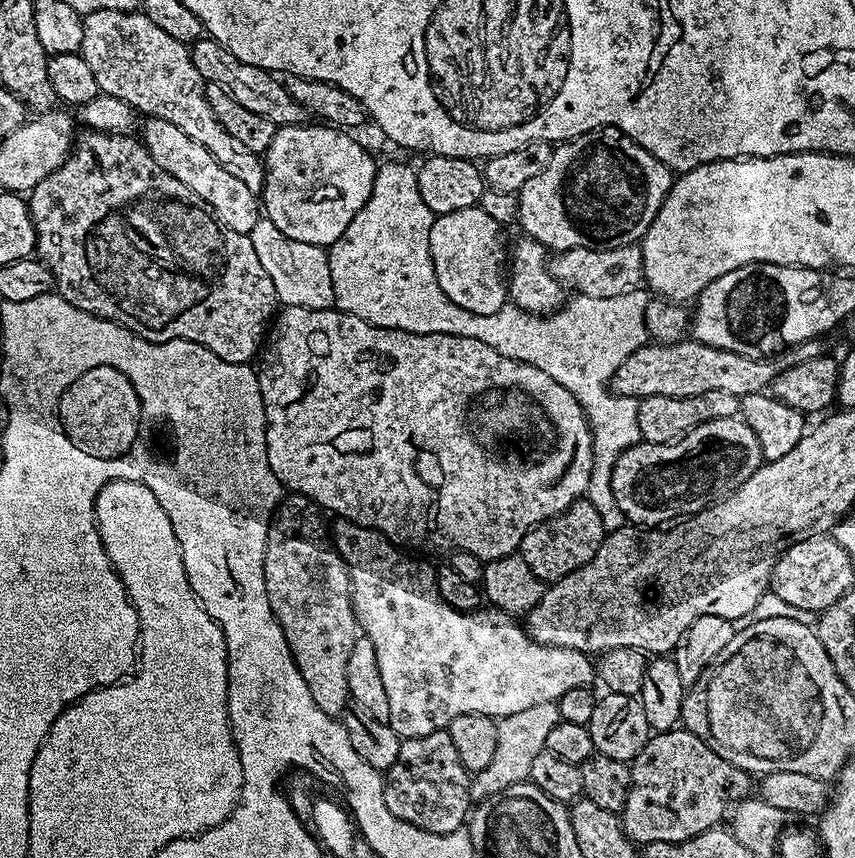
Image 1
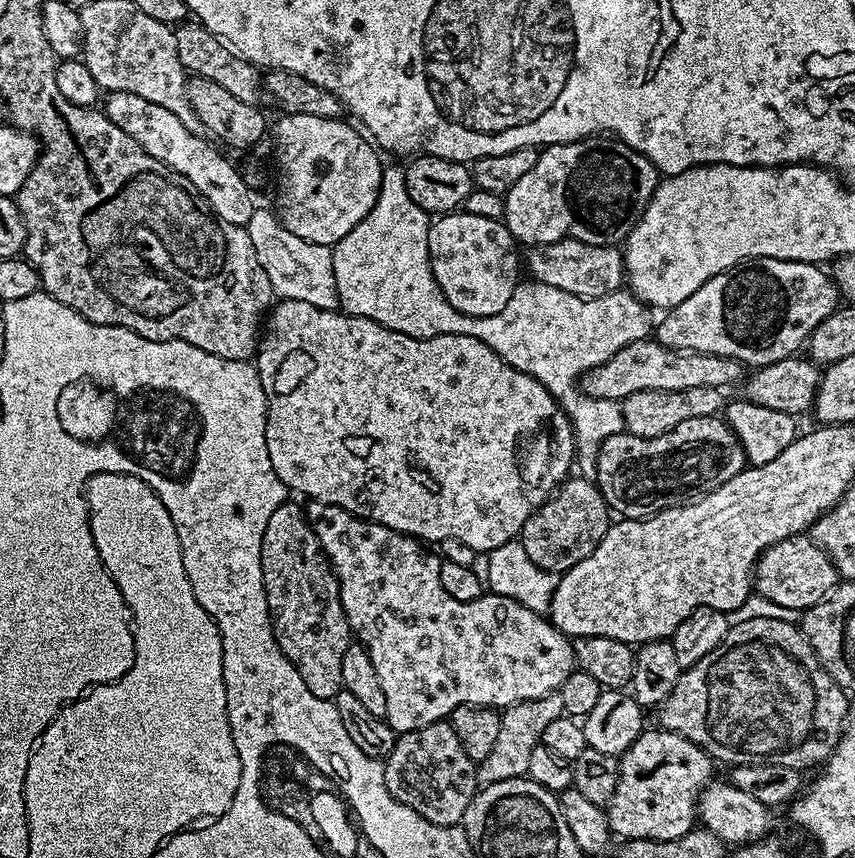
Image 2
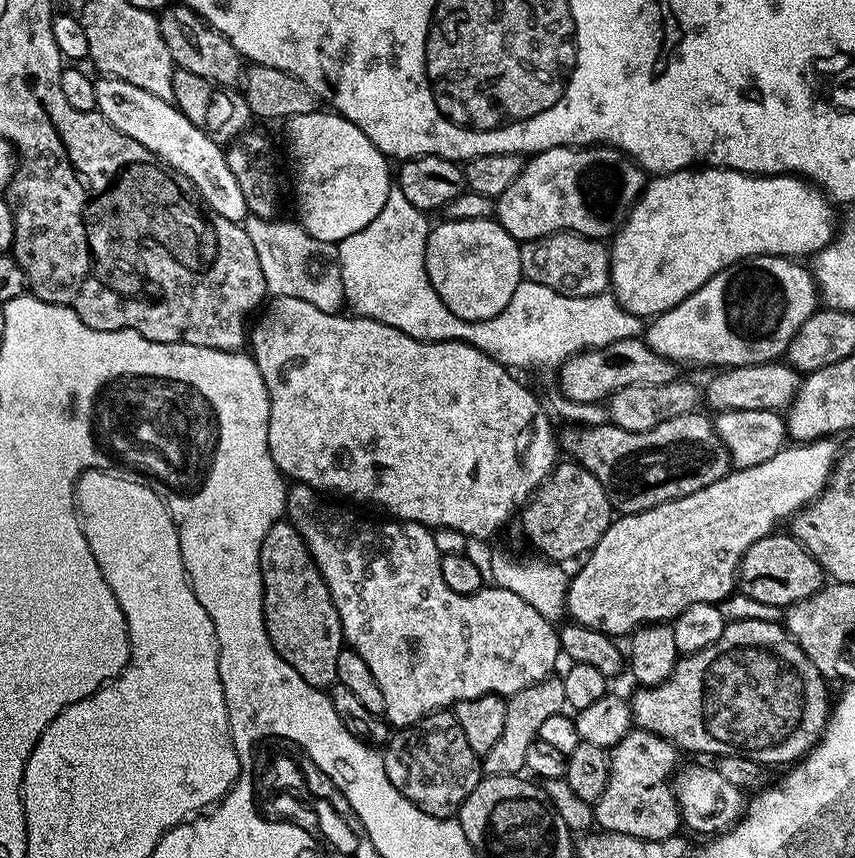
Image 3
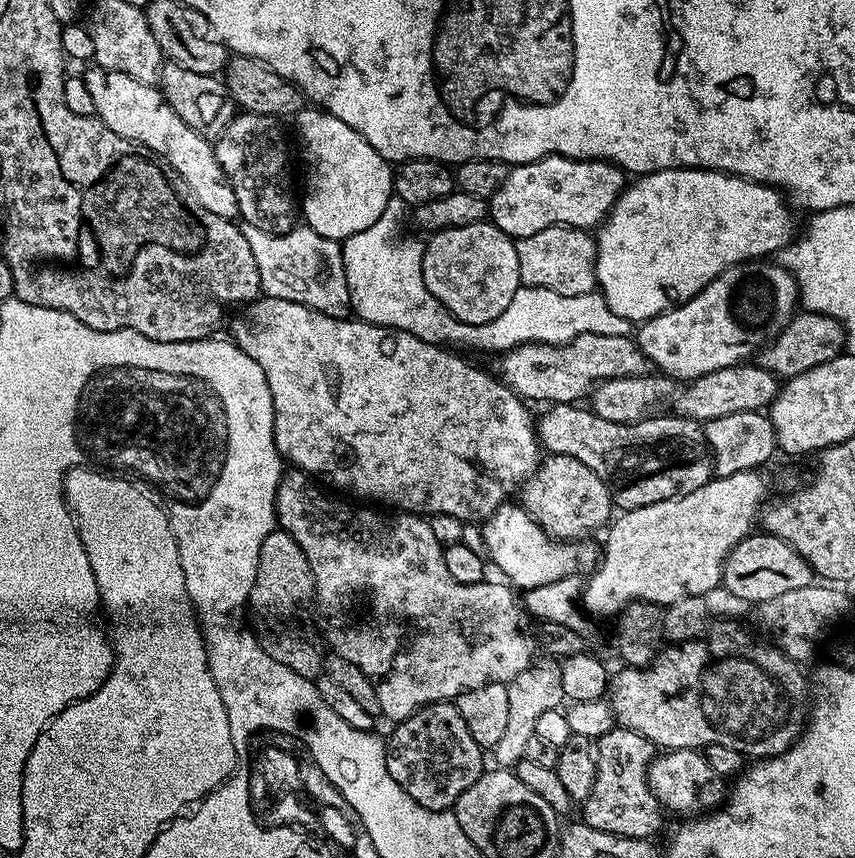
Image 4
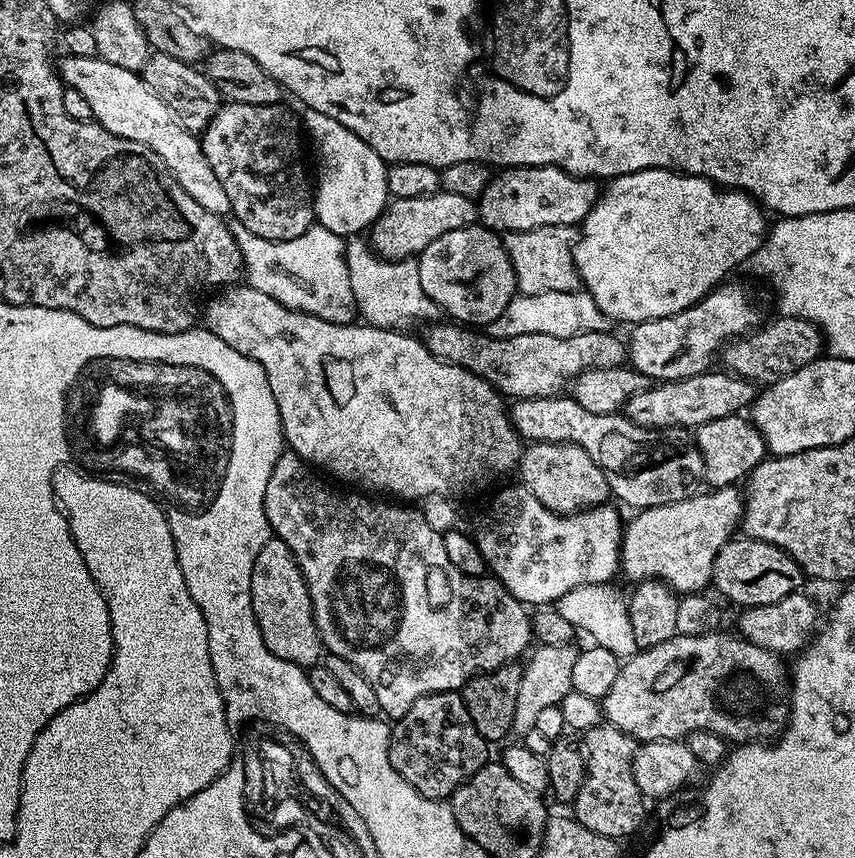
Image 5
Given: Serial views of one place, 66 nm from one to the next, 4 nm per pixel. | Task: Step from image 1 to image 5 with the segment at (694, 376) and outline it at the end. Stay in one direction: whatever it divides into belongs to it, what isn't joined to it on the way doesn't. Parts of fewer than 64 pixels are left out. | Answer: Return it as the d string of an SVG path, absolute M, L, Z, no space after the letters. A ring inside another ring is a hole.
M432 322L423 329L425 332L422 333L422 339L430 354L482 377L505 398L529 400L543 396L559 396L578 374L591 368L606 370L608 366L625 363L628 358L625 341L619 340L615 331L579 332L573 336L518 334L498 338L480 330L473 330L460 322L444 323Z

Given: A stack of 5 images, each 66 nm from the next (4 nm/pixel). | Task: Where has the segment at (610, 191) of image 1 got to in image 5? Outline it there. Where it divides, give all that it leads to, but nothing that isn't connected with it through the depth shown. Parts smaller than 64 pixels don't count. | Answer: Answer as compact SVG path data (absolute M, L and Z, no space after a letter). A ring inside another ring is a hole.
M553 164L508 166L493 175L480 195L478 220L483 227L497 234L534 230L538 226L580 226L596 205L596 184L595 179L575 176Z

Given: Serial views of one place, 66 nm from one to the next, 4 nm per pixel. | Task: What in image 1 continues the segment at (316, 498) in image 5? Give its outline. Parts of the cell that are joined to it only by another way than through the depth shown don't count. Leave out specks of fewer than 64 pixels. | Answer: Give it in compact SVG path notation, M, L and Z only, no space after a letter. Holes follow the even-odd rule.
M336 518L331 521L330 535L332 547L348 567L352 609L359 631L374 642L378 654L378 670L390 701L387 723L401 738L420 738L447 729L458 714L486 714L493 718L518 714L529 706L551 704L569 690L593 683L594 664L589 653L539 644L517 617L500 608L481 606L474 612L454 610L438 594L436 568L415 560L412 557L415 555L393 544L378 530Z

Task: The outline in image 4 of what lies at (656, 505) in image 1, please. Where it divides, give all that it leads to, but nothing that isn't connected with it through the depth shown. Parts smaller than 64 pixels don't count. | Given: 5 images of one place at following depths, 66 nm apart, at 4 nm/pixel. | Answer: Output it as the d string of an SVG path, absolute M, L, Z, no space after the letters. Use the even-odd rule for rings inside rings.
M554 404L547 410L549 412L541 420L539 417L536 424L536 434L540 437L543 451L553 456L566 454L590 466L590 470L594 470L598 478L608 481L612 502L617 509L627 510L650 506L654 502L666 502L670 498L690 494L698 490L698 486L706 486L706 482L713 479L712 451L706 442L701 421L691 420L679 414L657 414L648 417L647 420L639 420L637 424L619 424L606 422L606 418L598 418L598 414L588 406Z

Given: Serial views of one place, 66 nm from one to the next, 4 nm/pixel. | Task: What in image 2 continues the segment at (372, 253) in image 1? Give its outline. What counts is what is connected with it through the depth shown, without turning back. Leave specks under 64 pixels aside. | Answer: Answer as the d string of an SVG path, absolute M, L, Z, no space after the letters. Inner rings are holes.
M385 167L380 193L370 214L366 214L366 218L362 218L362 222L358 222L358 226L354 226L354 230L350 230L350 234L346 234L346 238L339 240L332 248L339 307L349 316L370 318L390 330L410 334L410 338L425 340L442 334L466 334L470 338L478 338L478 342L486 342L486 346L490 346L490 350L494 350L494 354L498 354L502 362L530 374L538 382L542 382L546 390L550 390L550 394L560 403L561 410L572 423L572 431L576 434L578 445L579 463L595 465L596 456L606 438L624 431L624 419L617 401L590 398L582 391L578 381L591 368L618 354L622 346L630 346L630 342L646 340L653 335L654 316L648 305L628 290L584 300L580 296L566 294L566 290L554 290L554 286L520 282L517 283L514 294L510 294L510 302L506 302L506 306L502 306L498 314L467 316L450 306L446 294L442 294L434 278L428 257L429 223L429 213L424 212L422 206L418 206L418 202L414 202L414 198L410 198L406 190L404 168Z

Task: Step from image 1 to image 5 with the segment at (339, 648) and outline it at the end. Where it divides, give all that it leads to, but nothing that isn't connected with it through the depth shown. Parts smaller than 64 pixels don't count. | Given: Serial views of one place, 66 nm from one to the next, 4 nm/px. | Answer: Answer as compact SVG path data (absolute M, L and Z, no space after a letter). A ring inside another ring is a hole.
M270 538L262 550L258 550L258 558L254 558L254 570L250 574L250 602L262 642L266 642L266 650L270 650L270 654L305 670L321 663L326 649L314 622L310 590L286 542Z

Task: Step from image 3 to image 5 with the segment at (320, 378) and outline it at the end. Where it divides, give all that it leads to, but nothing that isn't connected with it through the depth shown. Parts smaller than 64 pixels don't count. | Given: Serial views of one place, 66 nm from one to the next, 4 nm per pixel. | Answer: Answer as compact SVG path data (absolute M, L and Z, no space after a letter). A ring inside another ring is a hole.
M251 286L240 287L225 287L213 295L216 297L205 308L203 305L203 327L207 331L213 332L218 338L222 338L222 342L226 342L226 346L238 350L238 354L242 354L246 358L258 362L258 366L262 366L270 390L274 394L274 402L278 406L285 445L297 456L308 461L309 465L315 466L317 469L325 468L325 470L320 470L327 473L329 477L337 476L338 479L345 480L348 483L345 485L359 486L361 489L371 490L376 494L387 494L389 497L399 498L404 502L420 502L426 496L457 498L456 496L462 495L463 492L472 492L475 488L480 488L483 484L488 484L491 480L506 475L511 468L513 471L519 465L522 437L518 435L516 428L512 425L512 417L506 407L505 397L486 383L482 377L476 376L470 370L452 364L448 360L439 360L434 354L430 354L423 339L416 337L415 340L414 337L407 336L407 331L404 330L374 328L371 324L363 322L350 324L326 322L309 312L299 312L297 308L288 308L270 294L262 294L262 290Z

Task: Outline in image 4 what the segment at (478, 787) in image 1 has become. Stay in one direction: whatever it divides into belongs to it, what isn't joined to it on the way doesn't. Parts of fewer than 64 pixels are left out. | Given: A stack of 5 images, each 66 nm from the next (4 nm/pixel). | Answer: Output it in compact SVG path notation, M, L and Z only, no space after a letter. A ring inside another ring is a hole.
M547 658L541 662L533 663L522 674L518 674L515 680L508 684L510 694L510 707L508 709L506 731L502 734L502 739L498 741L498 746L491 749L490 756L496 759L495 763L501 768L509 770L515 769L518 761L524 759L526 745L530 743L530 738L534 738L534 725L538 723L541 714L546 714L546 710L560 708L565 703L566 697L562 686L562 668L555 659Z

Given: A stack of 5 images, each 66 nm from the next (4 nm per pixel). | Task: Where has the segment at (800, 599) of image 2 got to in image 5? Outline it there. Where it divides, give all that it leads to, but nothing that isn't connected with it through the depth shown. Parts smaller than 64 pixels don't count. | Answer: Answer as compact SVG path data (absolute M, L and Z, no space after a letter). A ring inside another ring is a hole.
M733 538L727 540L714 558L712 584L732 604L740 604L741 609L766 606L786 598L791 592L801 591L806 577L804 571L794 562L786 550L770 542Z

